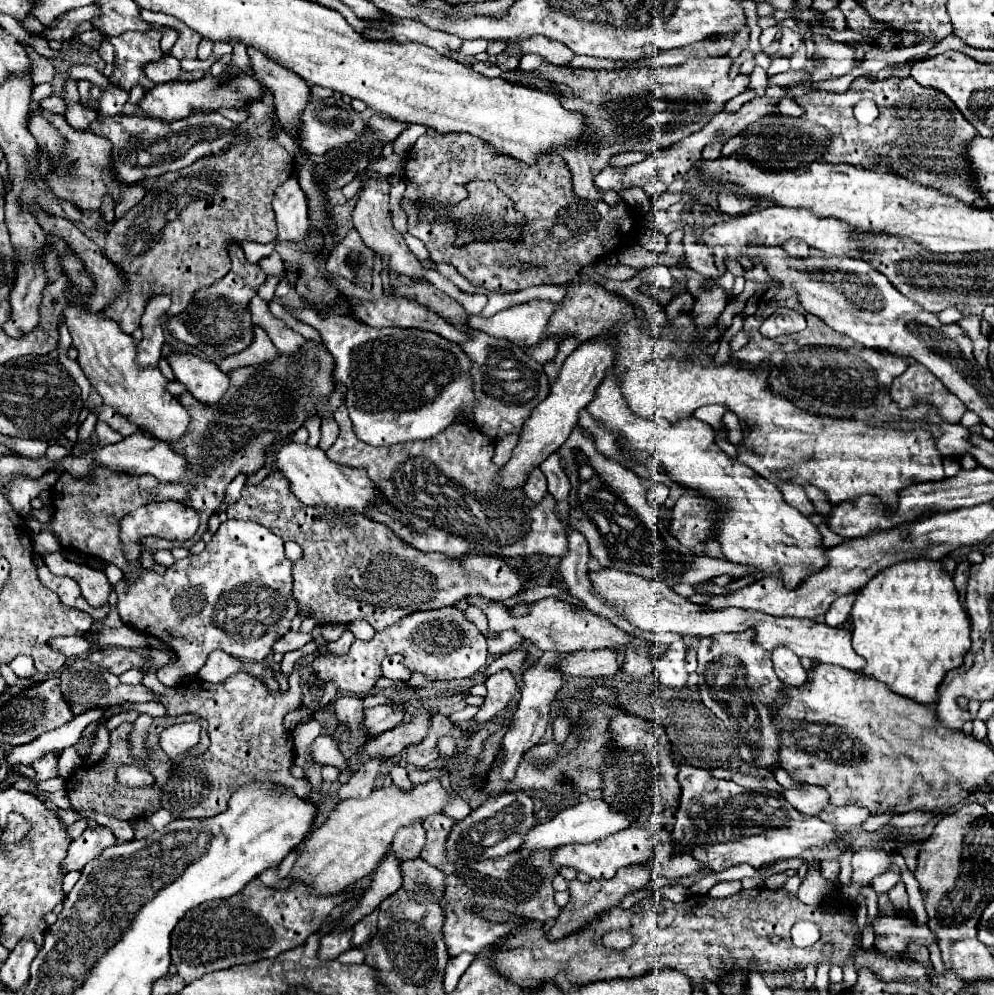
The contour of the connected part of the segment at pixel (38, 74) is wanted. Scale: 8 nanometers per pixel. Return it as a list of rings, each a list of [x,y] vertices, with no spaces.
[[[27,45],[25,49],[27,49],[29,57],[33,57],[31,63],[33,63],[33,67],[35,67],[35,83],[37,83],[37,85],[41,85],[41,83],[51,83],[53,73],[55,73],[51,61],[45,59],[43,55],[39,55],[39,53],[37,53],[33,47],[29,47],[29,45]]]

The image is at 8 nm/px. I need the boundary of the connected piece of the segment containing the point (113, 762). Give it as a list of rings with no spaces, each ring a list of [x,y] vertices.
[[[133,723],[119,725],[111,733],[111,745],[109,745],[109,751],[107,751],[107,759],[103,763],[81,767],[77,773],[73,773],[73,777],[69,777],[67,793],[69,793],[71,805],[77,811],[91,809],[91,811],[105,813],[105,815],[111,815],[111,817],[123,819],[123,821],[145,819],[145,817],[149,817],[151,813],[157,811],[157,803],[159,803],[159,787],[157,785],[155,787],[143,787],[143,789],[125,789],[125,787],[117,785],[117,781],[115,781],[115,769],[123,763],[133,763],[131,745],[129,745],[131,729],[133,729]]]

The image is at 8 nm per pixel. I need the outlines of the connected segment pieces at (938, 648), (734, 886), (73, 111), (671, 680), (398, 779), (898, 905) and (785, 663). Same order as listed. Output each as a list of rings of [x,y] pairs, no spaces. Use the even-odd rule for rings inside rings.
[[[927,559],[903,561],[891,565],[889,569],[883,569],[877,577],[873,577],[865,585],[865,589],[857,593],[851,617],[853,617],[853,649],[867,661],[867,665],[859,673],[881,681],[893,693],[923,705],[939,701],[937,689],[941,681],[951,669],[963,665],[963,657],[971,647],[971,637],[969,637],[971,629],[967,623],[967,615],[959,603],[953,579],[943,571],[939,561],[927,561]]]
[[[725,881],[725,883],[717,883],[709,895],[711,897],[731,897],[735,893],[739,893],[743,887],[741,887],[741,881]]]
[[[67,79],[63,83],[63,101],[67,105],[67,111],[65,111],[65,117],[67,117],[67,123],[73,127],[73,129],[79,129],[79,131],[87,131],[89,129],[89,123],[95,119],[95,111],[91,109],[85,109],[81,103],[79,103],[79,93],[77,93],[77,83]]]
[[[681,640],[674,642],[665,655],[654,663],[658,680],[665,687],[687,687],[688,673],[685,670],[686,648]]]
[[[395,765],[395,767],[391,767],[389,775],[391,775],[393,783],[395,783],[395,785],[399,785],[399,789],[403,787],[405,791],[409,791],[409,789],[413,787],[413,783],[411,783],[411,781],[409,781],[409,777],[407,777],[407,771],[405,771],[401,765]]]
[[[899,881],[899,883],[889,891],[889,899],[893,901],[893,907],[895,907],[897,915],[909,915],[908,894],[903,881]]]
[[[773,649],[773,669],[785,687],[801,687],[807,681],[807,671],[803,669],[797,655],[789,649]]]

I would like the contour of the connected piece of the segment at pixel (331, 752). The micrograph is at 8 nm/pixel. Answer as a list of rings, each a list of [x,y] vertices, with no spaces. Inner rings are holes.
[[[319,735],[319,737],[309,745],[309,755],[311,755],[317,763],[321,763],[321,765],[333,765],[333,767],[337,767],[337,769],[341,771],[341,779],[345,779],[345,781],[341,781],[343,785],[351,779],[349,767],[347,767],[345,759],[343,759],[343,755],[341,755],[341,751],[339,751],[339,747],[333,743],[331,737]]]

